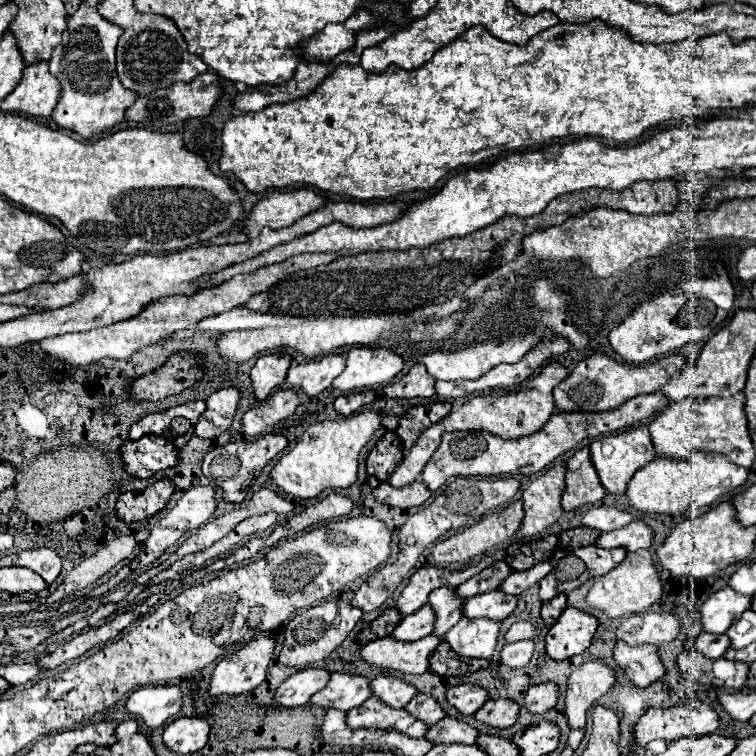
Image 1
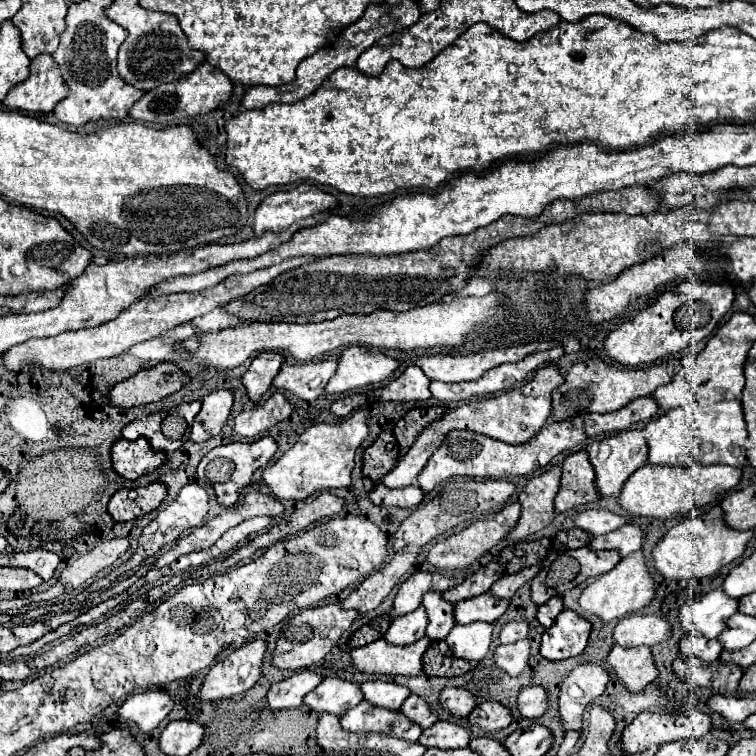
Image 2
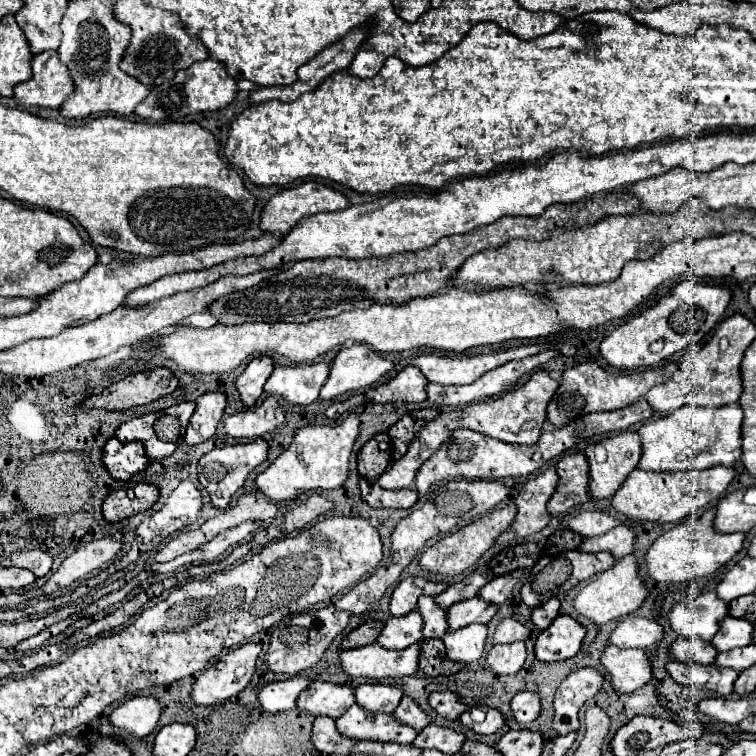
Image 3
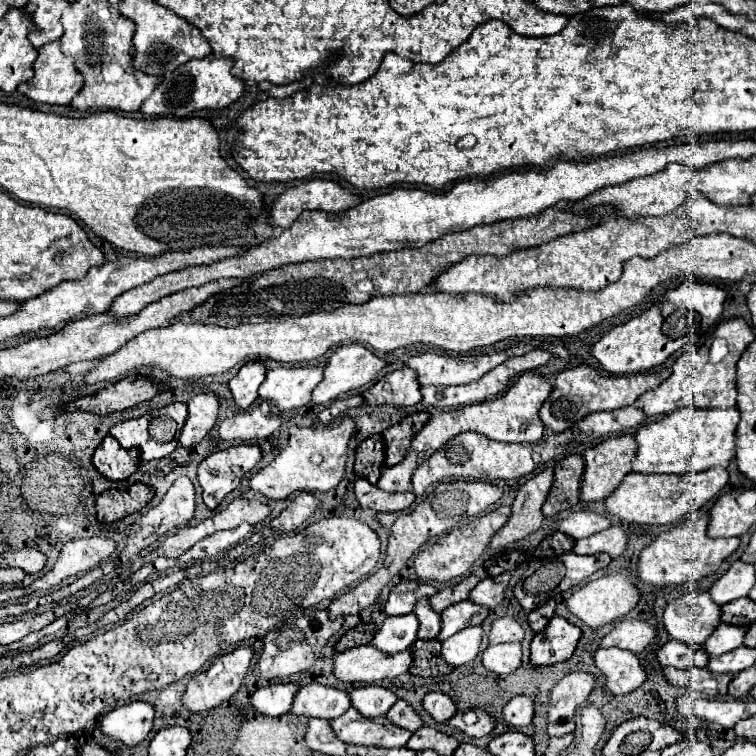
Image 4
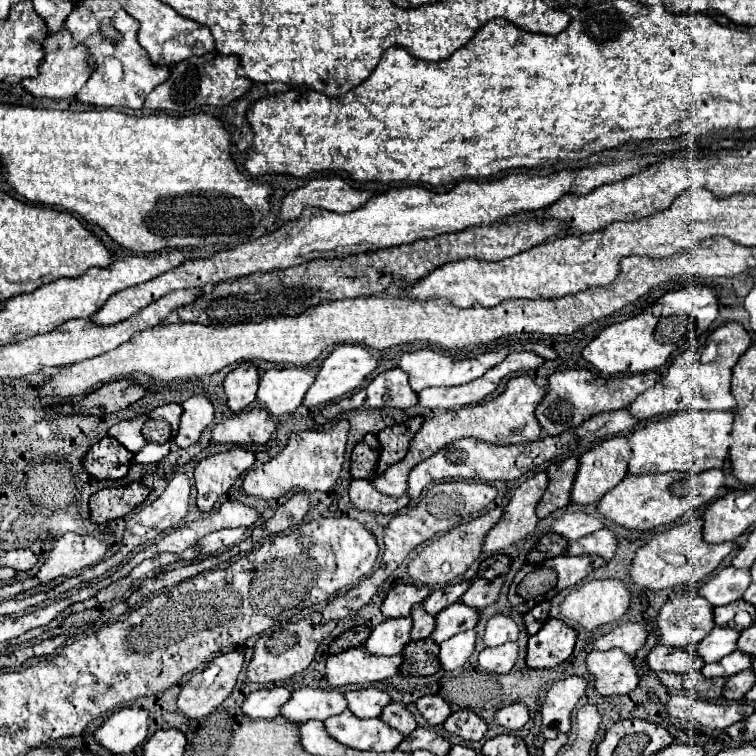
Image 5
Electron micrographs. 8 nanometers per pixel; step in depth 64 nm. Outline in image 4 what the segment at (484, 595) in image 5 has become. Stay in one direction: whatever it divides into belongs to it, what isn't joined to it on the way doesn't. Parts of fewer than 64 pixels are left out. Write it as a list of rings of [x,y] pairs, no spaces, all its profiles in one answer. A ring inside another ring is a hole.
[[[504,572],[496,578],[488,578],[488,580],[482,580],[470,594],[470,600],[480,604],[480,606],[486,606],[486,608],[496,608],[502,600],[504,600],[504,592],[508,588],[508,582],[510,582],[512,574]]]

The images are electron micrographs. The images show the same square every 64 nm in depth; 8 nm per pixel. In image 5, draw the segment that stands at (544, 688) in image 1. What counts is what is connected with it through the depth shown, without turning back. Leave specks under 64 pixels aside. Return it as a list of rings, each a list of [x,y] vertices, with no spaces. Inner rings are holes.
[[[514,702],[496,712],[496,724],[504,726],[508,730],[520,730],[528,720],[530,720],[528,706],[524,702]]]

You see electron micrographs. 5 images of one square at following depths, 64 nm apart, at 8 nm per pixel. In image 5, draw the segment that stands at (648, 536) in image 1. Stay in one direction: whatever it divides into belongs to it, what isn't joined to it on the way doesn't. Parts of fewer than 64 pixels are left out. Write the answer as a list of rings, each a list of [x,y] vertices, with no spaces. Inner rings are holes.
[[[602,528],[594,534],[588,534],[588,536],[582,536],[574,542],[570,542],[566,552],[572,554],[572,556],[574,554],[596,554],[596,556],[602,556],[602,558],[610,560],[616,552],[616,546],[618,546],[616,534],[612,530]]]

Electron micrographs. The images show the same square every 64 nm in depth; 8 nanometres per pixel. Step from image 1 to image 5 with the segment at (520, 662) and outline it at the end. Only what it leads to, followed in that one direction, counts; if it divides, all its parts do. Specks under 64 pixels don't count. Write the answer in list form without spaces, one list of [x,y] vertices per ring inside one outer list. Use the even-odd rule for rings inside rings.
[[[508,642],[496,648],[484,648],[478,656],[480,666],[486,672],[494,672],[494,674],[506,674],[514,668],[518,660],[518,644],[516,642]]]

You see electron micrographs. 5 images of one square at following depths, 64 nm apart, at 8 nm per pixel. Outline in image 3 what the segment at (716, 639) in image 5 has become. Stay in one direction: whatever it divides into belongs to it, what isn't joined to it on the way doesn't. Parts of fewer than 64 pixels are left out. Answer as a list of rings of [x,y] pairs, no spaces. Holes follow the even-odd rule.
[[[728,616],[728,618],[724,618],[712,644],[718,652],[742,648],[742,646],[748,646],[752,642],[752,632],[754,632],[754,624],[750,620]]]

